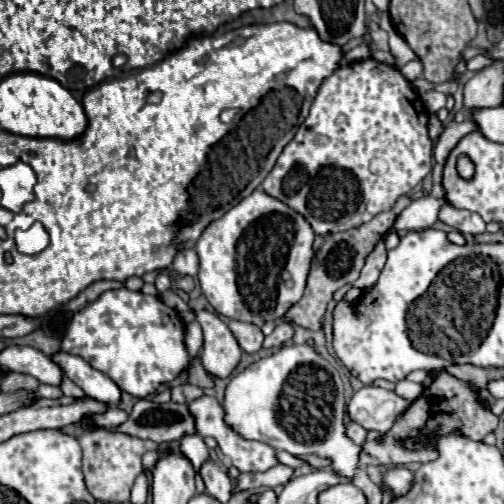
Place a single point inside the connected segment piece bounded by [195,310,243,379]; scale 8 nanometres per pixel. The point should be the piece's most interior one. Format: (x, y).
(221, 352)

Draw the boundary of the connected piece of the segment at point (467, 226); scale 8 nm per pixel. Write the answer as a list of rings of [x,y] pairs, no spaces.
[[[443,205],[439,209],[439,219],[459,229],[463,235],[477,235],[485,231],[485,221],[481,219],[481,215],[467,211],[467,209],[455,209],[451,205]]]

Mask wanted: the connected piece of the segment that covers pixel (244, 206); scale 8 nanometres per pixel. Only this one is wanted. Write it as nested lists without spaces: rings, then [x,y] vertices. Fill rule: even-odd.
[[[255,189],[221,219],[213,221],[199,237],[195,251],[199,255],[201,289],[219,315],[263,327],[265,321],[281,319],[285,311],[301,299],[313,257],[313,241],[315,231],[309,227],[303,215],[297,215],[297,211],[279,199],[273,199],[263,189]]]

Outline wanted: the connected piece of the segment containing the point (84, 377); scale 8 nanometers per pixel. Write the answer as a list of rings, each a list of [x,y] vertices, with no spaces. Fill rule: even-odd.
[[[63,351],[51,355],[51,359],[61,367],[61,371],[65,371],[65,377],[69,377],[75,385],[79,385],[85,391],[87,397],[109,405],[115,405],[119,401],[121,389],[105,373],[93,369],[85,359]]]

